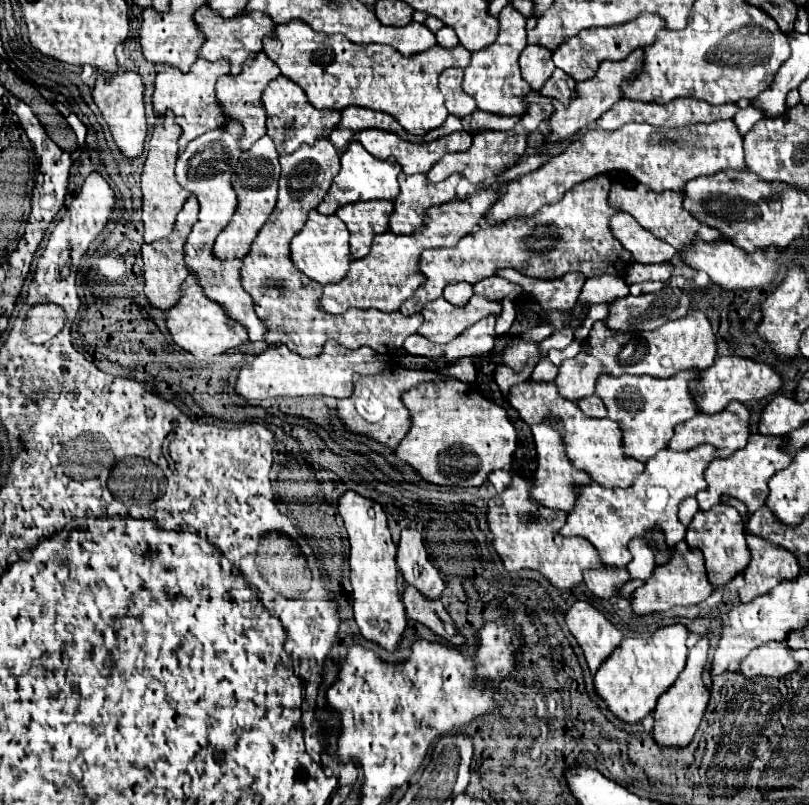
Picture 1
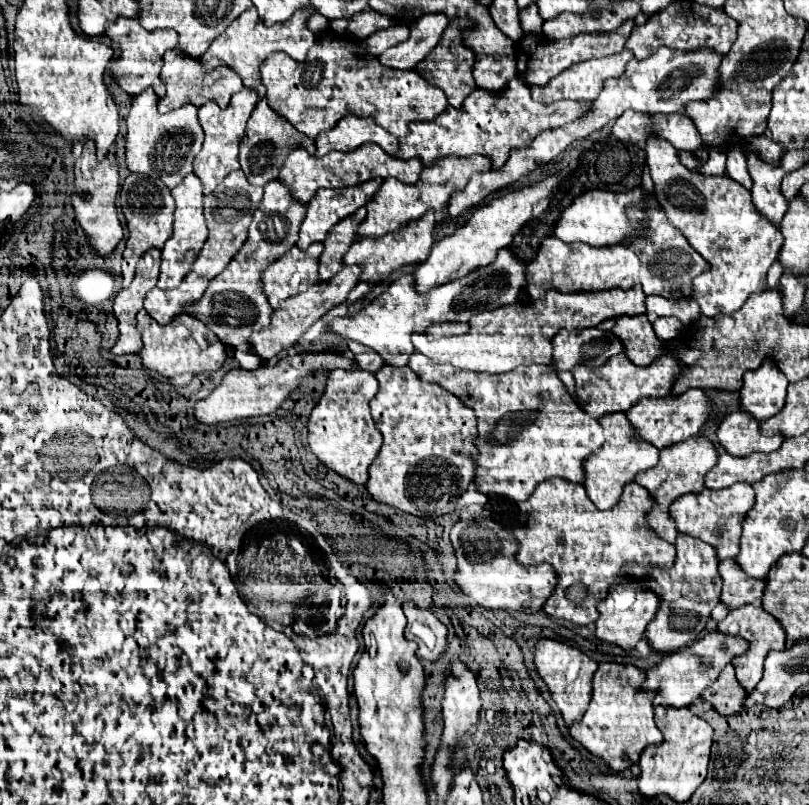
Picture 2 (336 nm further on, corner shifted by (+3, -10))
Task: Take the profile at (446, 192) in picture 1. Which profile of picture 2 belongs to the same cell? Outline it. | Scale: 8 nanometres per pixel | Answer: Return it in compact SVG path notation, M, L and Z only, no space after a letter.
M426 211L420 219L416 221L410 221L406 225L402 225L396 233L390 233L388 235L388 241L386 241L386 235L378 237L378 239L360 239L360 241L354 241L352 247L348 249L348 253L344 255L344 263L346 265L358 265L362 267L362 275L360 275L360 281L370 281L370 277L376 273L378 275L378 281L386 281L390 277L390 273L394 269L398 269L400 265L406 265L406 263L422 263L428 253L430 253L430 247L434 243L432 239L432 231L436 227L436 215L434 211Z

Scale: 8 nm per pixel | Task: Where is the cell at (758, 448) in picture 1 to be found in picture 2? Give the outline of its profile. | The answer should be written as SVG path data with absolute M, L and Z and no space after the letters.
M736 483L728 489L710 491L704 489L698 495L684 495L670 505L670 513L676 519L676 527L680 533L688 533L704 543L710 543L718 549L718 559L728 559L738 555L738 539L742 535L742 519L746 511L754 505L754 489L748 483Z

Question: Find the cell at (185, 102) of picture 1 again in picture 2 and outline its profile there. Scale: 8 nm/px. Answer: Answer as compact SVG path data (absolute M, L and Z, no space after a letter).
M146 89L134 97L126 135L126 163L130 171L160 177L168 189L174 189L182 179L192 173L194 157L202 149L202 127L198 123L198 107L178 107L168 113L158 111L158 95L154 89Z

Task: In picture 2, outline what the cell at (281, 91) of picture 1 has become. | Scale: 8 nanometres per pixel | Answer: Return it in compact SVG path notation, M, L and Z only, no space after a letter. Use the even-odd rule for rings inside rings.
M260 99L256 109L252 111L252 117L248 121L248 127L246 127L246 133L244 133L244 139L240 143L240 165L242 165L242 171L246 173L248 181L252 185L266 185L270 183L272 179L278 177L278 171L282 169L282 163L286 159L286 155L290 155L290 151L294 147L306 147L310 153L316 151L316 145L312 139L308 139L306 135L302 135L298 129L294 129L286 119L282 119L278 113L274 113L266 99ZM292 137L296 137L298 141L292 141Z

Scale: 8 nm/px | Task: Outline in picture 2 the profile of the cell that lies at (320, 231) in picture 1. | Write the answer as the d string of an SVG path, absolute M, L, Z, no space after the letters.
M314 243L306 251L292 247L286 255L274 261L266 269L266 273L262 273L264 291L274 309L278 309L280 301L306 291L310 285L320 283L318 259L322 251L324 251L322 243Z

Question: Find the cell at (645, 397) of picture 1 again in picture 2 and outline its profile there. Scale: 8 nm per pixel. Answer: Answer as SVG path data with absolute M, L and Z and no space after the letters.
M622 411L614 415L604 415L598 421L606 429L606 441L598 453L586 459L586 491L588 491L588 497L594 499L596 507L610 509L614 507L614 503L618 503L622 495L622 487L634 481L636 473L646 471L658 463L660 451L652 443L646 443L644 439L636 437L636 433L630 427L630 421L626 419L626 413Z

